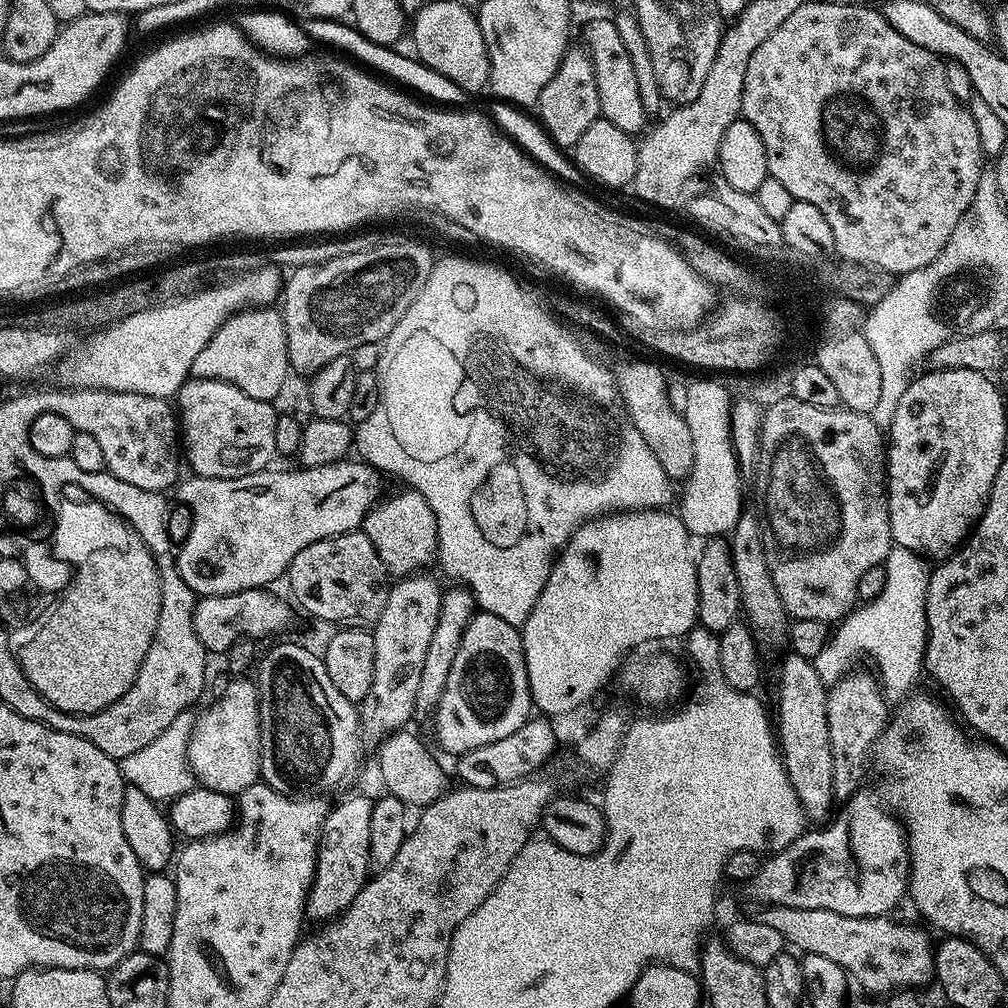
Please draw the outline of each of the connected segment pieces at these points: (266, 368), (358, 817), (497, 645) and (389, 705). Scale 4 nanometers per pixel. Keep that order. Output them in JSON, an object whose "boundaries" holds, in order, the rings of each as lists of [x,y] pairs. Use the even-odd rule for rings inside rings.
{"boundaries":[[[[249,306],[240,309],[218,326],[214,338],[202,346],[194,358],[193,377],[226,380],[251,398],[275,401],[290,377],[288,343],[284,317],[272,306]]],[[[348,796],[341,804],[333,803],[320,828],[320,844],[316,848],[316,873],[308,892],[304,915],[309,921],[327,922],[342,915],[358,898],[370,879],[370,810],[373,797]]],[[[477,611],[462,634],[460,649],[454,654],[445,689],[434,711],[436,740],[441,750],[459,754],[510,738],[533,712],[521,629],[494,618],[494,614]]],[[[413,574],[397,579],[389,587],[386,606],[382,614],[374,622],[371,629],[374,638],[374,682],[370,682],[370,690],[366,698],[358,705],[360,713],[360,731],[375,742],[380,742],[393,732],[405,727],[408,719],[413,719],[415,699],[418,693],[418,682],[421,681],[422,662],[426,659],[426,650],[430,650],[430,638],[434,638],[434,626],[438,626],[440,613],[440,597],[442,588],[428,574]]]]}

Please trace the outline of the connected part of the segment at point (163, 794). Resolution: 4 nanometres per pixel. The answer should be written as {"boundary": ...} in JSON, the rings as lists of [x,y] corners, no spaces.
{"boundary":[[[191,711],[178,714],[178,718],[174,718],[174,722],[170,722],[170,726],[166,726],[166,730],[150,742],[150,746],[142,746],[142,750],[122,758],[118,763],[125,785],[142,790],[142,794],[150,794],[150,798],[157,802],[177,800],[191,788],[197,787],[197,778],[188,761],[188,743],[195,724],[196,716]]]}

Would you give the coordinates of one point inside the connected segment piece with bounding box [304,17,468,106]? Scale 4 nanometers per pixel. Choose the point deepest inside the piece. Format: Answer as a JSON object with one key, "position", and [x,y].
{"position":[409,72]}

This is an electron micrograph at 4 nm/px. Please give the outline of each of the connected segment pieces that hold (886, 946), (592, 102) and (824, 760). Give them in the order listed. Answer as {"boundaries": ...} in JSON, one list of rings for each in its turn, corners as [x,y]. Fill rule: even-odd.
{"boundaries":[[[[769,904],[760,912],[758,918],[782,934],[785,945],[797,948],[800,954],[822,954],[838,962],[853,981],[865,988],[865,993],[880,998],[885,994],[895,994],[901,990],[920,990],[923,984],[932,984],[936,974],[936,953],[934,940],[931,940],[920,928],[912,924],[899,924],[888,916],[863,916],[854,918],[846,914],[834,914],[834,910],[806,910],[798,906],[778,906]]],[[[569,47],[564,53],[564,61],[558,66],[554,78],[546,82],[538,101],[538,120],[557,147],[563,150],[575,149],[578,138],[586,134],[586,129],[601,119],[598,82],[594,74],[592,57],[583,47]]],[[[788,654],[780,664],[778,668],[778,676],[776,678],[776,712],[774,708],[774,718],[776,721],[776,733],[777,733],[777,741],[778,747],[781,751],[781,756],[784,759],[784,769],[787,770],[787,776],[790,778],[790,784],[793,786],[795,792],[798,794],[798,800],[800,804],[803,806],[805,817],[809,821],[816,821],[817,824],[825,823],[832,815],[832,808],[836,805],[836,799],[833,792],[833,760],[832,760],[832,750],[831,750],[831,742],[830,742],[830,734],[828,730],[828,716],[826,716],[826,702],[827,702],[827,685],[825,685],[820,680],[820,676],[818,676],[814,665],[811,661],[808,661],[801,656],[795,654]]]]}

